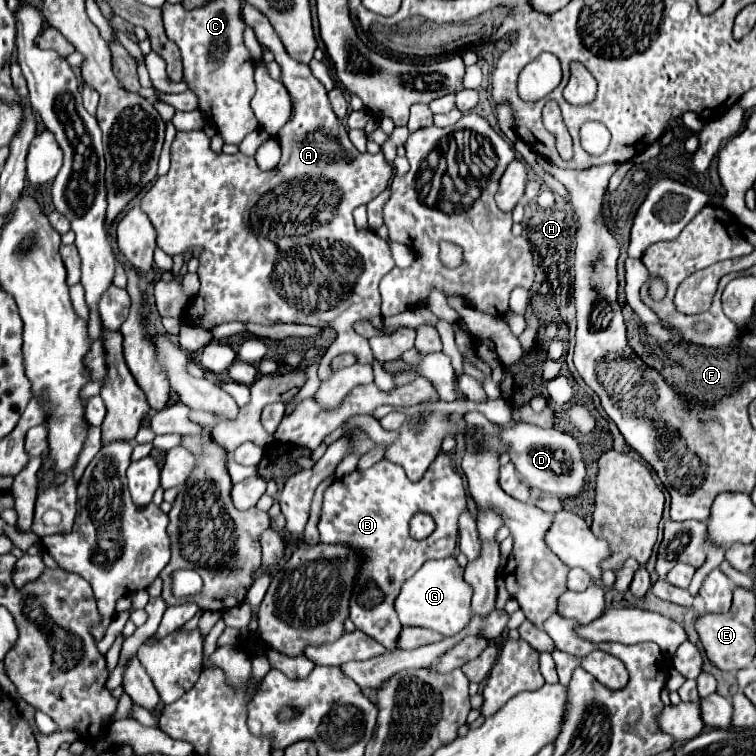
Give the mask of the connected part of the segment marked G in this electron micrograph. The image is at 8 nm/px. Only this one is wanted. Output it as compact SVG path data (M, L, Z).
M448 557L424 563L422 569L402 585L402 591L396 599L396 611L402 625L428 627L442 633L444 637L452 637L460 633L472 619L470 597L472 589L464 581L464 569L456 563L454 557Z

